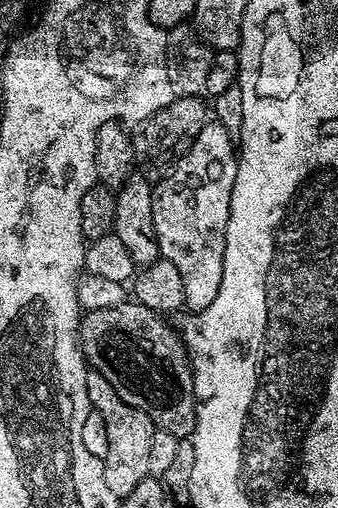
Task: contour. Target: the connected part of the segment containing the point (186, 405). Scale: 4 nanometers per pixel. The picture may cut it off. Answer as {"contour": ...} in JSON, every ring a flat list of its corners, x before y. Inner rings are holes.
{"contour":[[127,301,110,309,96,309,85,312,78,325,78,345,86,362,93,370,99,371,120,393,128,405,148,413,148,417,159,431,167,431,179,437,193,436,196,425,194,408,194,370,190,368,190,355,182,343,181,334,165,323,157,311,148,309,137,301]]}

